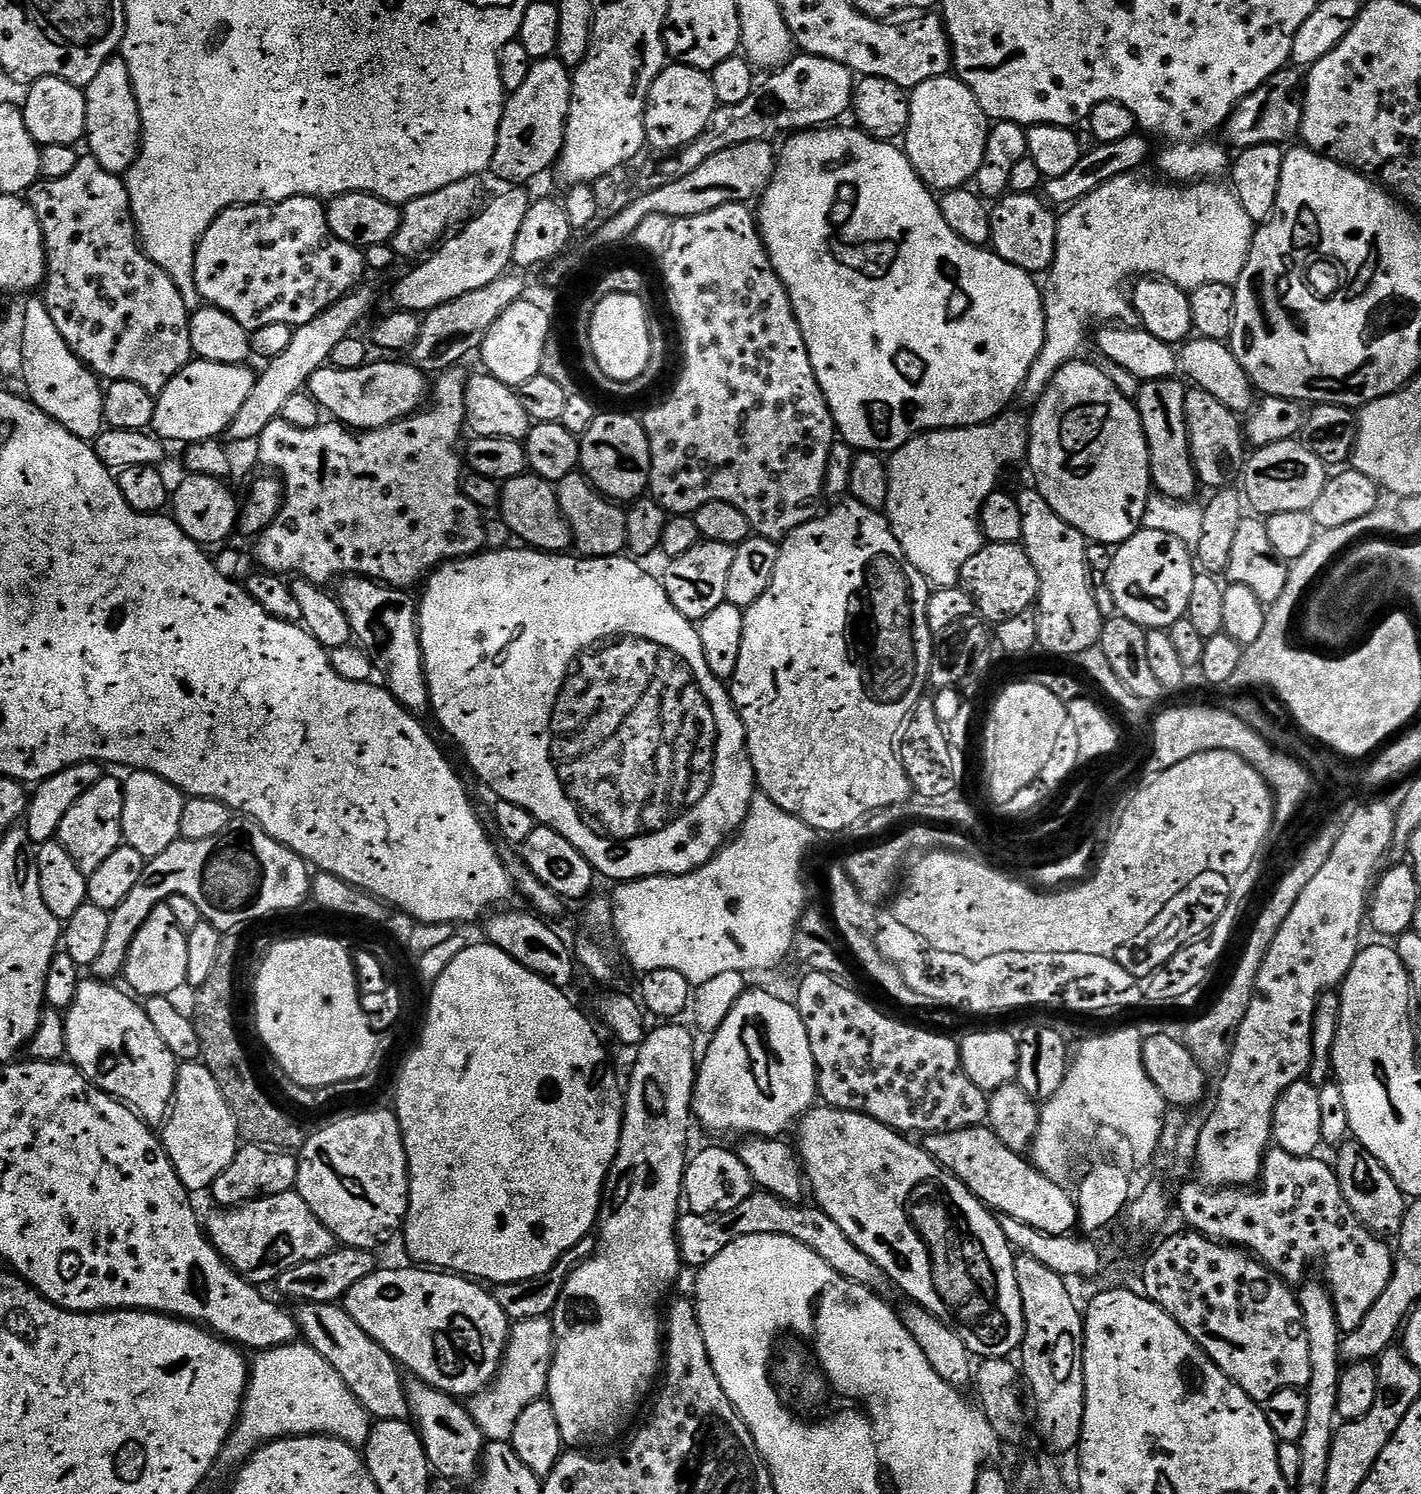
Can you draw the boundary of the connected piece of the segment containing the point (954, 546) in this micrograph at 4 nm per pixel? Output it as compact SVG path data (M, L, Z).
M1009 410L988 424L923 432L891 453L888 524L906 558L929 585L957 587L962 566L986 543L980 531L982 506L986 498L997 491L1000 471L1007 464L1016 464L1019 460L1021 463L1028 455L1030 420L1015 411Z

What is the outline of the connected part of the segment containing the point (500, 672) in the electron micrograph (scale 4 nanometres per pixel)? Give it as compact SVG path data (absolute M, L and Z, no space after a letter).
M507 546L507 547L505 547L505 548L500 548L500 549L498 549L498 550L496 550L496 551L491 551L491 550L485 550L485 551L483 551L483 552L481 552L481 553L479 553L479 554L477 554L477 555L474 555L474 556L468 556L468 557L466 557L466 558L465 558L465 560L449 560L449 561L448 561L448 563L447 563L447 564L442 564L442 565L440 565L440 567L439 567L439 568L437 568L437 569L436 569L436 571L435 571L435 572L433 572L433 573L432 573L432 575L431 575L431 576L429 576L429 577L428 577L428 579L427 579L427 581L426 581L426 583L425 583L425 584L424 584L424 585L423 585L423 588L422 588L422 591L424 591L424 597L422 597L422 598L421 598L421 597L419 597L419 600L418 600L418 615L419 615L419 618L420 618L420 645L421 645L421 646L422 646L422 650L423 650L423 651L424 651L424 673L425 673L425 674L426 674L426 678L427 678L427 679L428 679L428 698L429 698L429 701L430 701L430 708L431 708L431 711L432 711L432 712L433 712L433 713L434 713L434 712L435 712L435 711L436 711L436 720L437 720L437 722L438 722L438 723L440 723L440 724L441 724L441 726L442 726L442 727L444 727L444 728L445 728L445 730L446 730L446 731L448 731L448 732L449 732L449 734L450 734L450 735L452 735L452 740L453 740L453 742L454 742L454 743L456 743L456 744L457 744L457 746L458 746L458 747L460 747L460 748L461 748L461 750L462 750L462 751L464 751L464 760L465 760L465 762L466 762L466 763L468 763L468 764L469 764L469 766L470 766L470 767L472 767L472 772L473 772L473 774L474 774L474 775L476 775L476 776L477 776L477 778L478 778L478 779L480 779L480 780L481 780L481 782L482 782L482 783L484 783L484 784L485 784L485 786L486 786L486 787L488 787L488 788L492 788L492 792L493 792L493 794L494 794L494 795L493 795L493 797L495 797L495 799L496 799L496 800L505 800L505 801L506 801L506 802L514 802L514 806L522 806L522 807L523 807L523 808L525 808L525 809L526 809L526 810L530 810L530 814L534 814L534 818L535 818L535 819L536 819L536 823L537 823L537 825L540 825L540 826L543 826L543 827L546 827L546 828L553 828L553 829L554 829L554 831L555 831L555 832L557 832L557 833L558 833L558 834L562 834L562 838L566 838L566 839L567 839L567 840L568 840L568 841L569 841L569 842L570 842L570 846L574 846L574 850L578 850L578 854L582 854L582 858L586 858L586 859L587 859L587 860L588 860L588 861L589 861L589 862L591 862L591 863L592 863L592 866L593 866L593 869L595 869L595 871L596 871L596 872L597 872L597 873L599 873L599 875L600 875L600 872L601 872L601 874L602 874L602 875L604 875L604 876L609 876L609 878L610 878L610 879L612 879L612 882L623 882L623 881L625 881L625 880L645 880L645 878L647 878L647 876L685 876L685 875L686 875L686 874L690 874L690 873L691 873L691 872L694 872L694 871L696 871L696 870L698 870L698 869L699 869L699 868L701 868L701 867L703 867L703 865L704 865L704 864L706 864L706 863L708 863L708 862L710 862L710 861L711 861L711 860L713 860L713 859L714 859L714 857L716 857L716 854L717 854L717 852L719 852L719 851L720 851L720 849L721 849L721 848L723 848L723 847L724 847L724 845L725 845L725 844L727 844L727 843L728 843L728 841L729 841L729 839L730 839L730 837L731 837L731 836L732 836L732 835L733 835L733 834L736 834L736 833L739 833L739 830L740 830L740 828L741 828L741 826L742 826L742 825L743 825L743 824L744 824L744 820L745 820L745 818L747 818L747 817L748 817L748 811L749 811L749 810L750 810L750 806L751 806L751 805L752 805L752 798L753 798L753 796L755 796L755 795L757 795L757 792L758 792L758 785L757 785L757 783L756 783L756 771L755 771L755 770L754 770L754 766L753 766L753 765L752 765L752 760L751 760L751 758L749 758L749 756L748 756L748 736L747 736L747 735L746 735L746 734L745 734L745 732L744 732L744 724L743 724L743 723L742 723L742 721L740 721L740 713L739 713L739 712L737 712L737 710L736 710L736 706L735 706L735 704L733 704L733 702L732 702L732 698L731 698L731 695L730 695L730 692L729 692L729 689L728 689L728 688L727 688L727 687L726 687L726 684L725 684L725 681L722 681L722 680L720 680L720 679L719 679L719 678L718 678L718 677L717 677L717 676L715 676L715 675L714 675L714 674L710 674L710 666L706 666L706 654L702 654L702 642L701 642L701 641L700 641L700 634L699 634L699 631L698 631L698 628L697 628L697 625L696 625L696 624L695 624L695 623L693 623L693 621L690 621L690 620L687 620L687 618L686 618L686 617L685 617L685 616L683 616L683 614L682 614L682 613L681 613L681 612L680 612L680 611L678 611L678 610L677 610L677 608L676 608L676 607L675 607L675 606L674 606L674 602L670 602L670 598L669 598L669 597L668 597L668 595L667 595L667 594L666 594L666 590L665 590L665 589L664 589L664 586L663 586L663 583L661 583L661 581L660 581L660 580L659 580L659 579L657 579L657 577L656 577L656 580L655 580L655 578L654 578L654 577L652 577L652 576L648 576L648 572L647 572L647 570L646 570L646 569L644 569L644 568L639 568L639 566L638 566L638 565L636 565L636 564L635 564L635 563L636 563L636 564L639 564L639 563L637 563L637 561L636 561L636 560L635 560L635 559L632 559L632 558L629 558L629 557L628 557L628 556L627 556L627 555L624 555L624 554L621 554L621 555L619 555L619 556L607 556L607 557L606 557L606 558L581 558L581 557L580 557L580 556L579 556L579 555L576 555L576 554L557 554L557 553L555 553L555 552L538 552L538 551L535 551L535 550L533 550L533 549L531 549L531 548L529 548L529 547L527 547L527 546Z

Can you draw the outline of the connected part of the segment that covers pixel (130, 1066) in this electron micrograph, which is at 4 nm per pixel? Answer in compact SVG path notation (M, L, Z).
M95 978L81 979L78 994L66 1010L67 1059L92 1084L127 1104L145 1124L160 1126L167 1121L176 1094L178 1061L143 1007L116 986Z

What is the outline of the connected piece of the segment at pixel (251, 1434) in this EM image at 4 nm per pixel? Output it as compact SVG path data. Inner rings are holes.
M293 1342L283 1344L281 1348L265 1348L255 1353L256 1361L250 1364L248 1388L244 1392L244 1403L240 1405L240 1414L224 1447L220 1449L216 1465L211 1475L231 1477L233 1473L244 1467L248 1459L260 1448L272 1440L283 1440L294 1436L333 1436L353 1446L363 1446L368 1443L370 1417L366 1409L354 1398L354 1394L342 1382L338 1370L318 1354L309 1344Z

